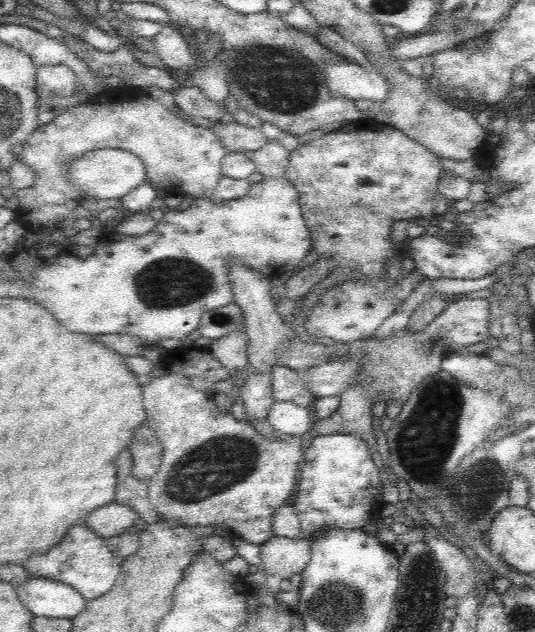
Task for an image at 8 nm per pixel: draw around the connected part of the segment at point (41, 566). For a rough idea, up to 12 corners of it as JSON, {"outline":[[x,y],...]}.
{"outline":[[72,525],[50,552],[24,561],[87,601],[104,596],[121,564],[107,539]]}

